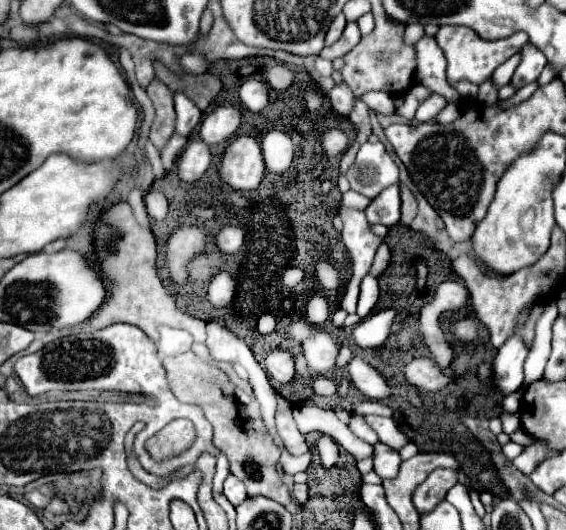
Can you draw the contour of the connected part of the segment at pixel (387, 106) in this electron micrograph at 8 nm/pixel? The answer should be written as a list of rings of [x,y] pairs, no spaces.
[[[367,92],[361,96],[361,100],[375,112],[383,112],[383,114],[393,114],[393,100],[387,92]]]

